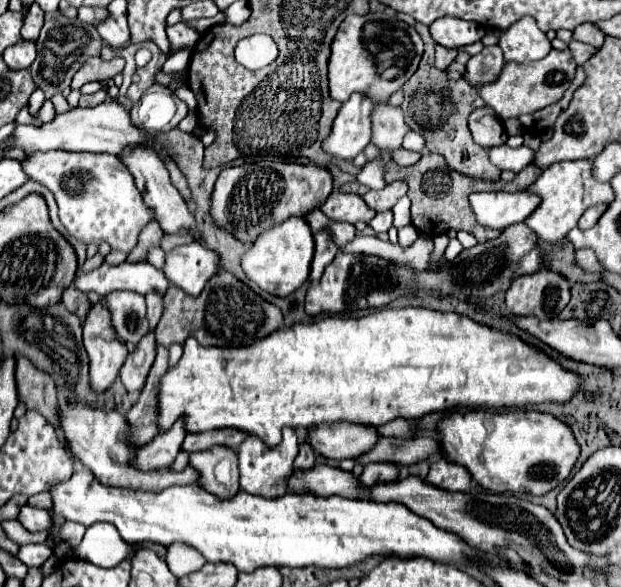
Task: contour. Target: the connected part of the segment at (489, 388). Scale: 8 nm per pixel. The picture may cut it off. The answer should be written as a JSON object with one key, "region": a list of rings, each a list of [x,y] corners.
{"region":[[[406,307],[406,309],[382,309],[376,311],[374,315],[366,315],[360,319],[338,319],[338,317],[324,317],[314,323],[300,323],[292,325],[288,329],[278,329],[270,333],[268,337],[252,343],[250,347],[202,347],[194,337],[188,337],[184,343],[184,355],[182,359],[166,371],[166,375],[160,379],[158,387],[158,419],[156,425],[160,433],[168,431],[178,419],[184,419],[184,431],[186,433],[202,433],[202,431],[212,431],[212,429],[240,429],[246,431],[248,435],[260,437],[268,449],[274,449],[280,443],[280,431],[282,427],[312,427],[318,423],[338,423],[338,421],[348,421],[356,425],[368,425],[368,427],[380,427],[388,421],[394,421],[398,417],[402,419],[420,419],[422,415],[434,413],[434,411],[450,411],[454,407],[522,407],[522,405],[532,405],[532,403],[544,403],[544,401],[554,401],[554,403],[566,403],[578,393],[578,381],[576,373],[560,367],[554,363],[550,357],[546,357],[542,351],[522,343],[518,337],[504,335],[496,329],[484,327],[464,315],[458,313],[438,313],[432,309],[420,309],[420,307]]]}

